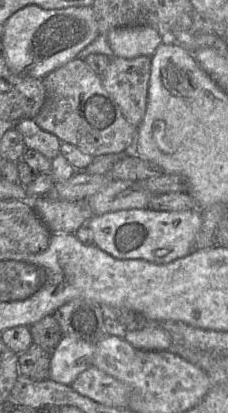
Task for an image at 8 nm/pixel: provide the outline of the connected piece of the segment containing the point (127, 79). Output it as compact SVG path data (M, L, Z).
M111 57L101 77L102 85L118 104L125 119L139 127L146 112L151 57Z

